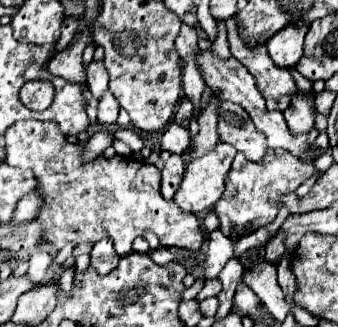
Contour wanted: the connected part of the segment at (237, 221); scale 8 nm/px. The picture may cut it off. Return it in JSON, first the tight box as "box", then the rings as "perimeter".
{"box":[214,149,320,237],"perimeter":[[[270,149],[264,157],[264,163],[250,163],[242,153],[238,153],[226,177],[226,191],[214,205],[214,211],[220,221],[232,221],[234,230],[242,237],[252,229],[262,227],[264,223],[272,223],[278,211],[278,199],[286,193],[292,193],[310,177],[320,177],[314,163],[302,161],[288,151]]]}

